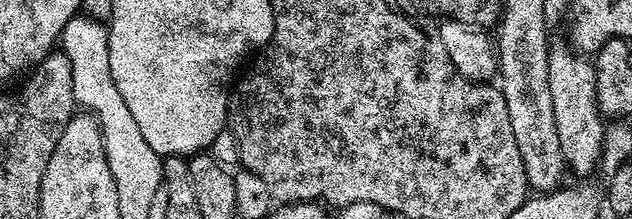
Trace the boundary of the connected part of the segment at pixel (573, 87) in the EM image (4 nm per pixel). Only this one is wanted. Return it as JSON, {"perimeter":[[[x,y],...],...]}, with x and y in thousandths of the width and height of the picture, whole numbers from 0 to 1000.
{"perimeter":[[[905,215],[869,224],[867,333],[870,342],[870,420],[873,498],[878,539],[878,607],[884,621],[884,667],[889,676],[889,712],[894,726],[894,763],[905,781],[913,813],[932,813],[946,781],[951,703],[951,639],[956,630],[959,553],[954,543],[945,484],[945,315],[937,288],[932,292],[924,251],[915,247]]]}

